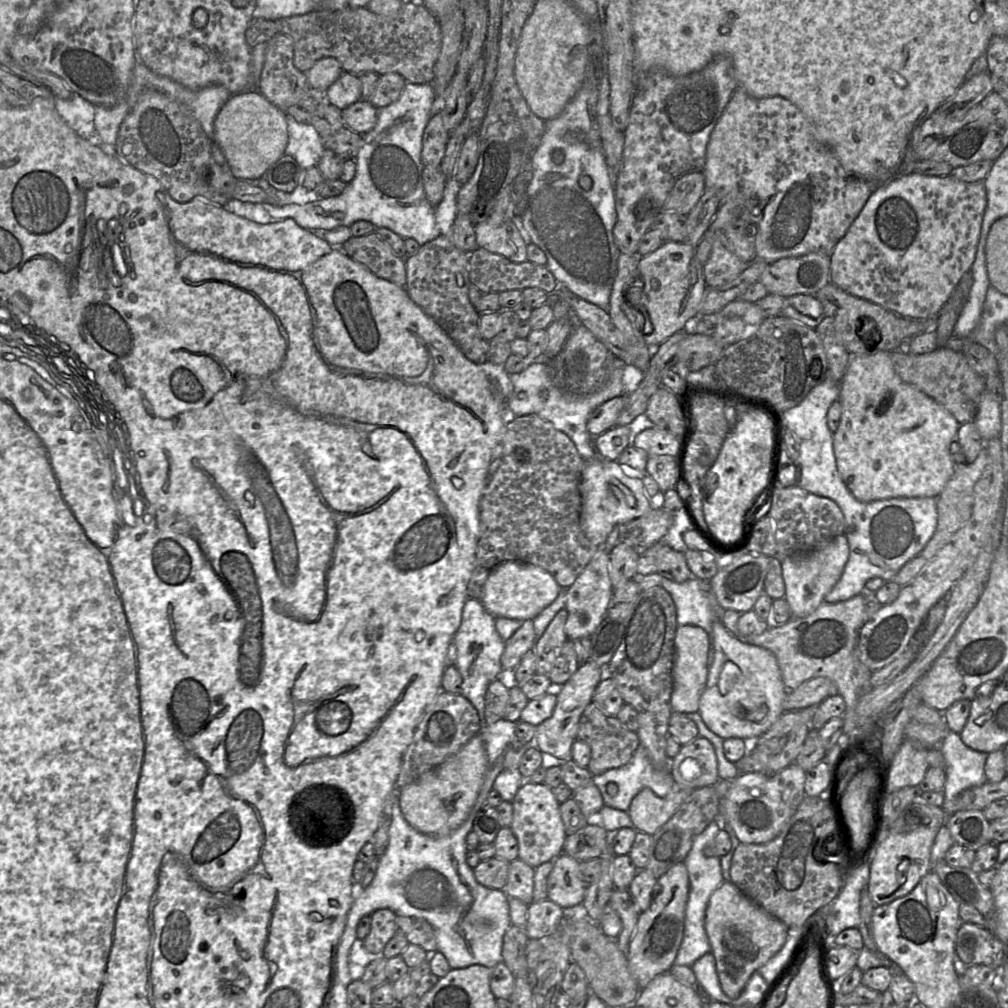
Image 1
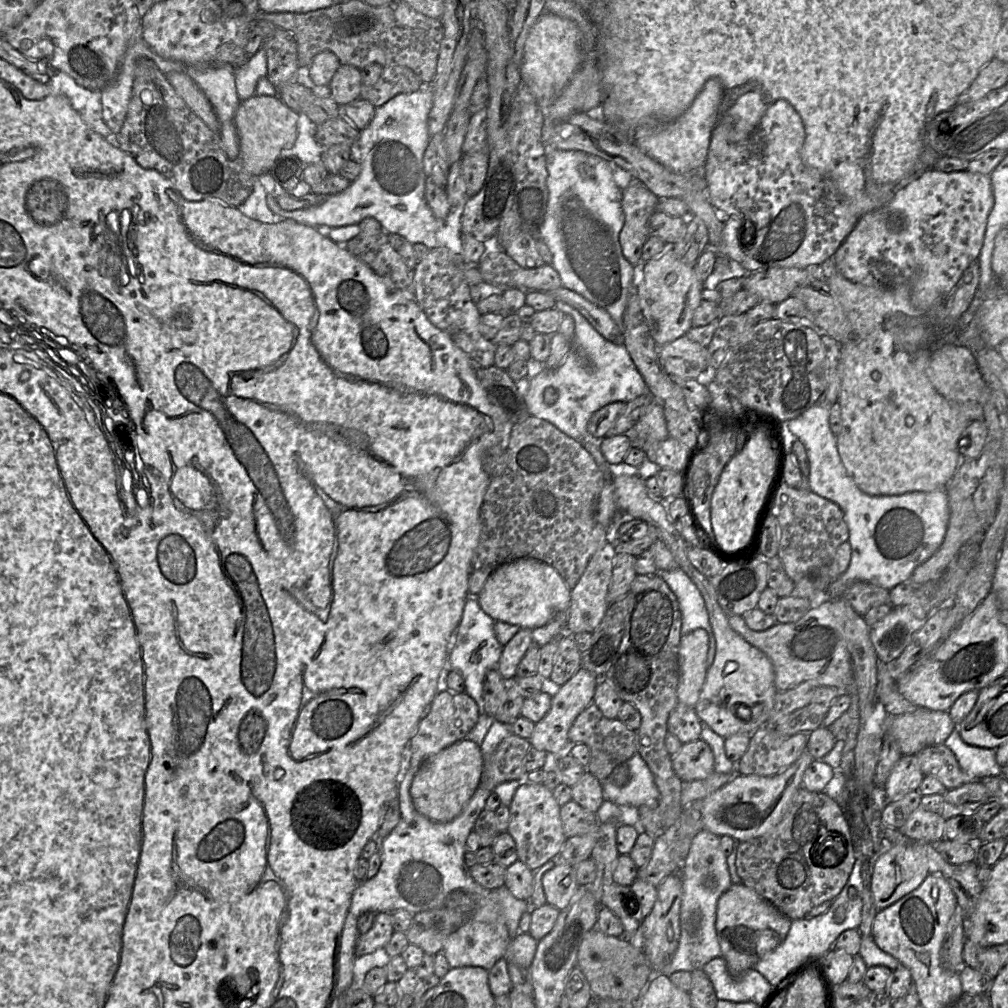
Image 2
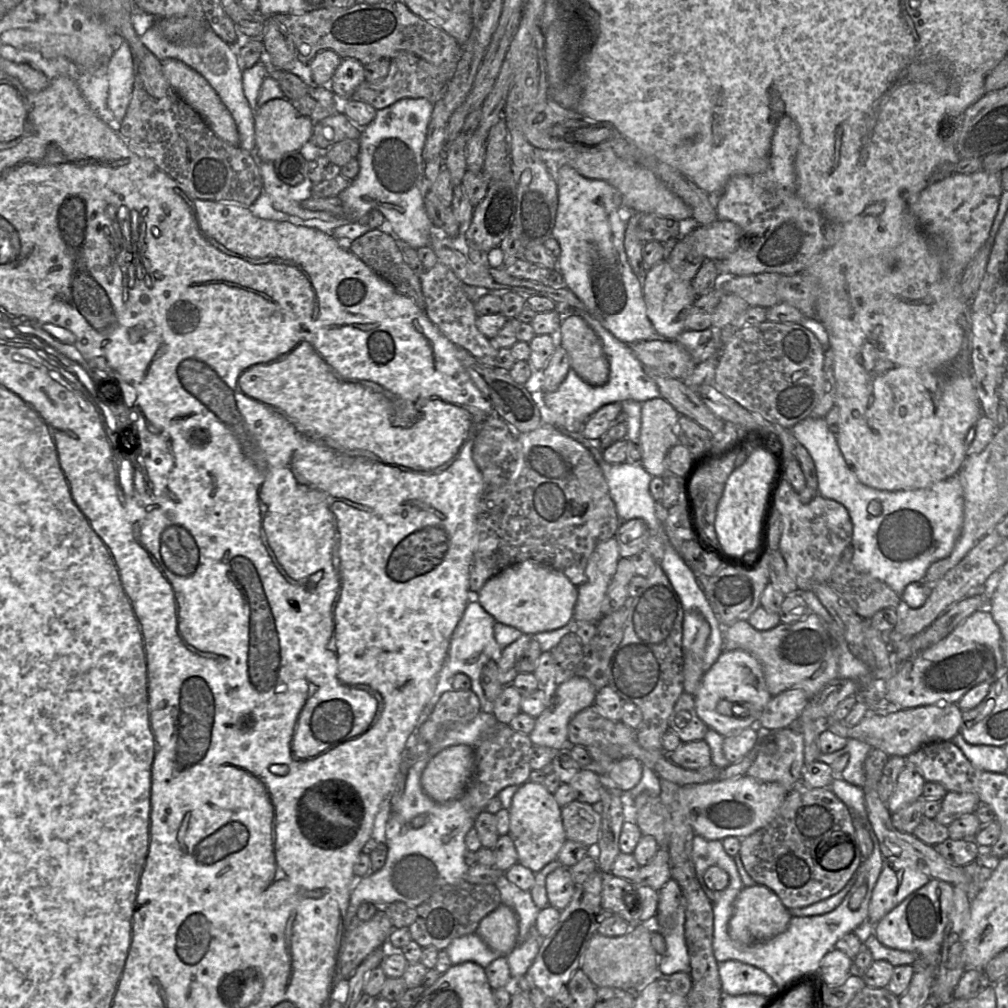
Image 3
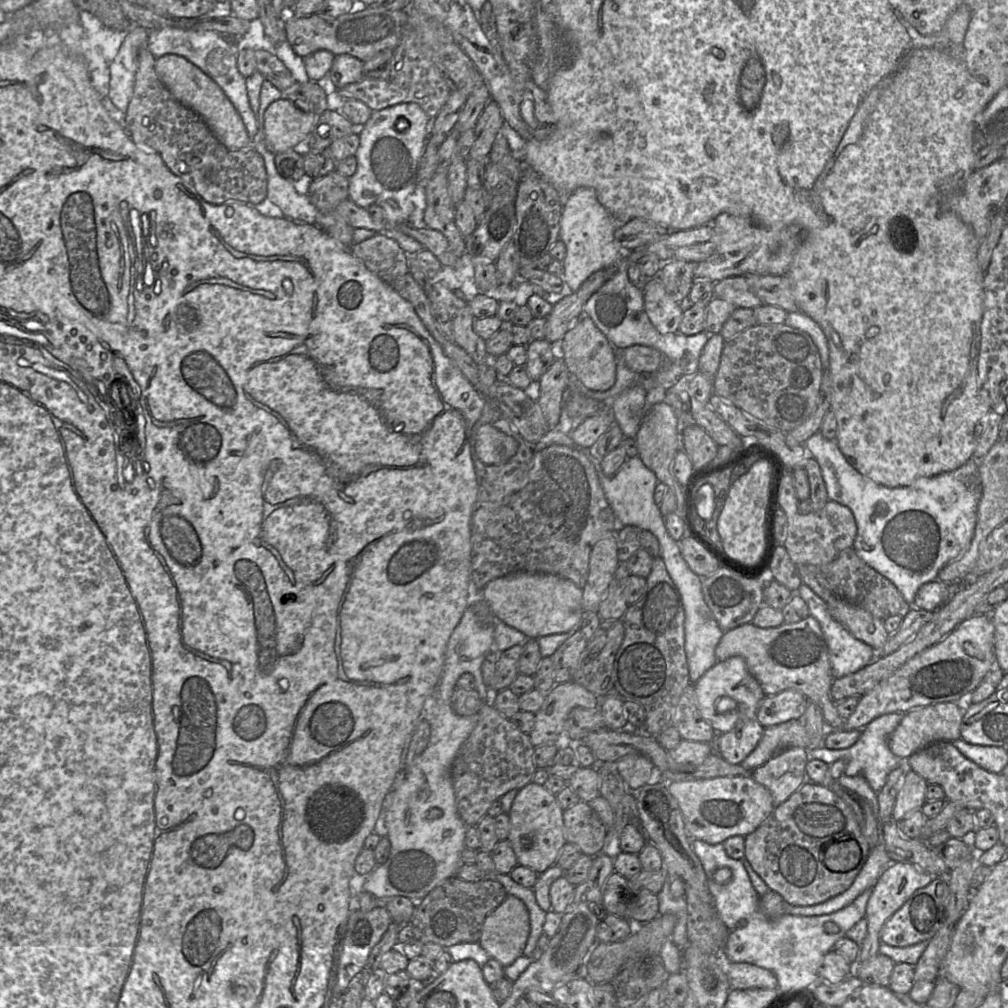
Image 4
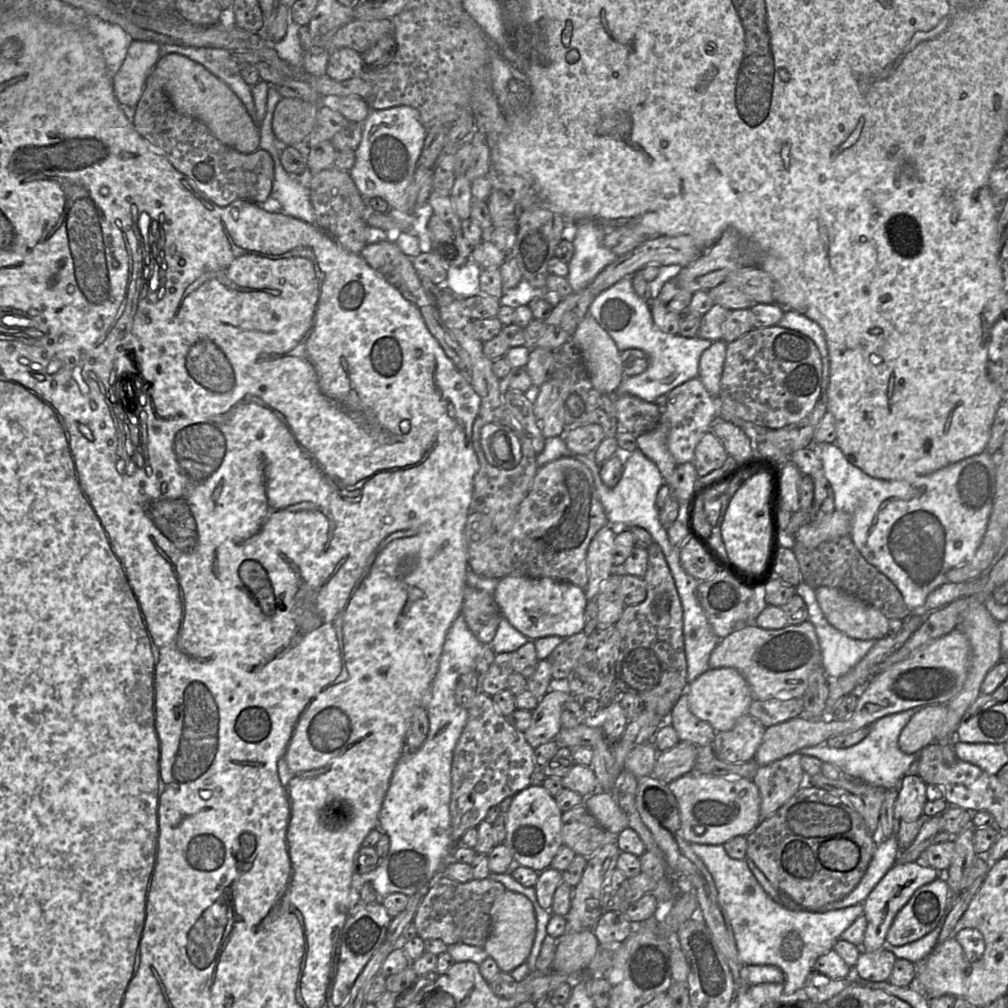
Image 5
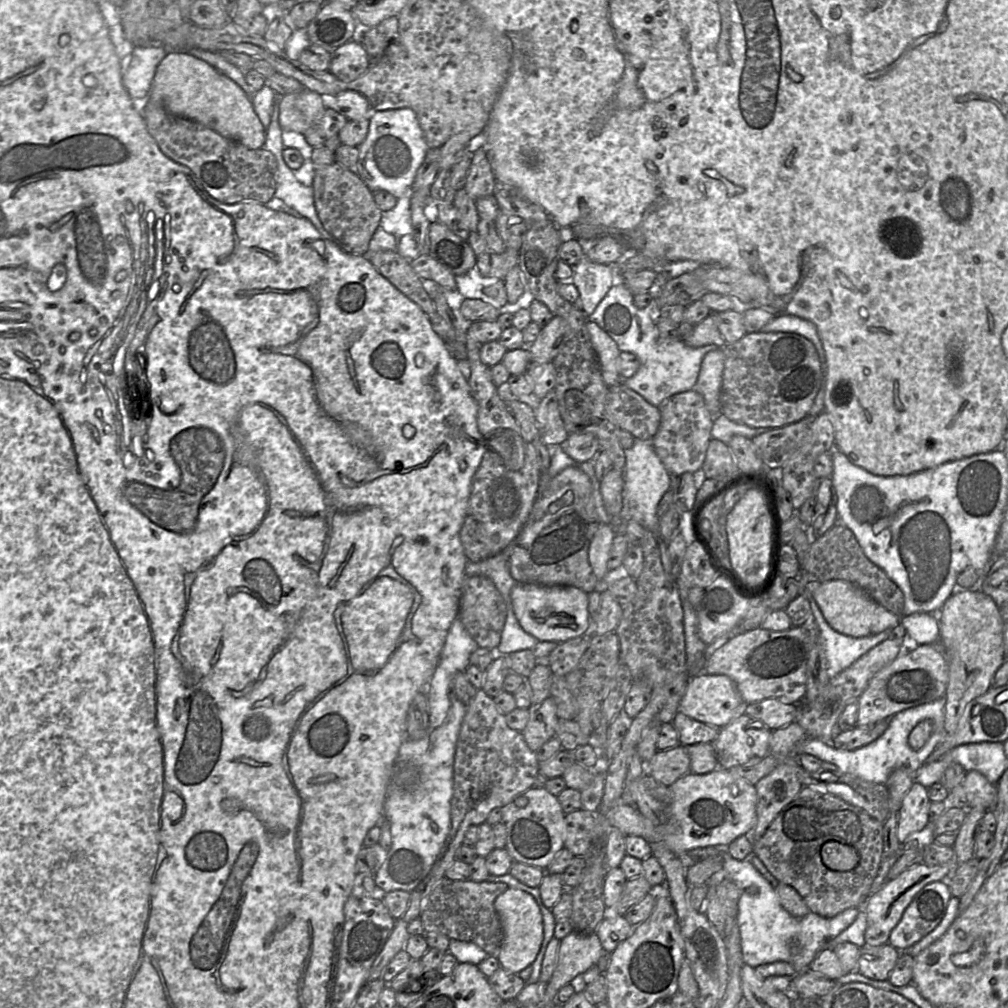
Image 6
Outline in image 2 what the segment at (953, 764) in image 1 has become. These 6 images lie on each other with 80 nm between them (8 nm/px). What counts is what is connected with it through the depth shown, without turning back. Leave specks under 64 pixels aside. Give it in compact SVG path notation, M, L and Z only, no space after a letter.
M958 728L949 735L944 745L952 750L961 769L973 781L979 781L983 777L1004 776L1004 768L996 761L996 749L965 743Z

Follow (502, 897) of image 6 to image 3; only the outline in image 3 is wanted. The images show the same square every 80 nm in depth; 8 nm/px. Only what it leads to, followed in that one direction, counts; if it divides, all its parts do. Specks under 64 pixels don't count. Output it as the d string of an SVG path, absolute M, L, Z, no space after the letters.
M500 904L479 922L477 935L491 949L506 956L517 945L518 921L514 911Z

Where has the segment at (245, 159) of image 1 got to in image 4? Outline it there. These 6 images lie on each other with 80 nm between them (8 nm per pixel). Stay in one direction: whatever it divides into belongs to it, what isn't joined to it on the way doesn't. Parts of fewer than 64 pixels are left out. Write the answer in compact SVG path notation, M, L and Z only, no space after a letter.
M288 99L272 102L264 114L266 148L279 154L306 142L317 117L312 112L301 110Z

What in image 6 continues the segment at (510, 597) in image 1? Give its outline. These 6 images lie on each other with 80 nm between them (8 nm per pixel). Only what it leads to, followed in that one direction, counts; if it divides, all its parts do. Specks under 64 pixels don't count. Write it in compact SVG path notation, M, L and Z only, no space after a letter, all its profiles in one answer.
M516 583L511 602L521 627L539 641L562 643L592 630L588 593L578 587Z

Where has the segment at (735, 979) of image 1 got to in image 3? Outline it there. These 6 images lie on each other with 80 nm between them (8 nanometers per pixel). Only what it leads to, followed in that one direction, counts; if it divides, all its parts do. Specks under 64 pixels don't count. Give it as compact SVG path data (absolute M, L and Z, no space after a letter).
M756 884L744 886L733 903L733 913L728 923L728 934L732 940L743 945L752 945L769 940L784 932L791 914L780 898L766 886Z

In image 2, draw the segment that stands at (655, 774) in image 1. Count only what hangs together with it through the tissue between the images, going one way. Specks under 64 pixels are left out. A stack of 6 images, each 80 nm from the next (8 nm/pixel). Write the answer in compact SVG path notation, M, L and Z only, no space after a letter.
M637 752L625 763L630 770L630 781L624 786L616 786L609 779L601 781L605 800L636 808L642 805L658 807L660 793L645 760Z

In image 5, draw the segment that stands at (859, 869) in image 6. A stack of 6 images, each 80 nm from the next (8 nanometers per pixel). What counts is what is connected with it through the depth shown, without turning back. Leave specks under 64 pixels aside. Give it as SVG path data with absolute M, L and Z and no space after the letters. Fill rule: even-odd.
M803 785L776 812L761 820L747 836L747 857L764 873L770 883L780 892L789 895L800 907L819 911L823 906L845 898L861 881L878 845L876 834L872 834L862 816L839 797L825 789ZM834 839L850 839L860 848L858 864L848 872L834 872L822 866L819 859L820 846Z

